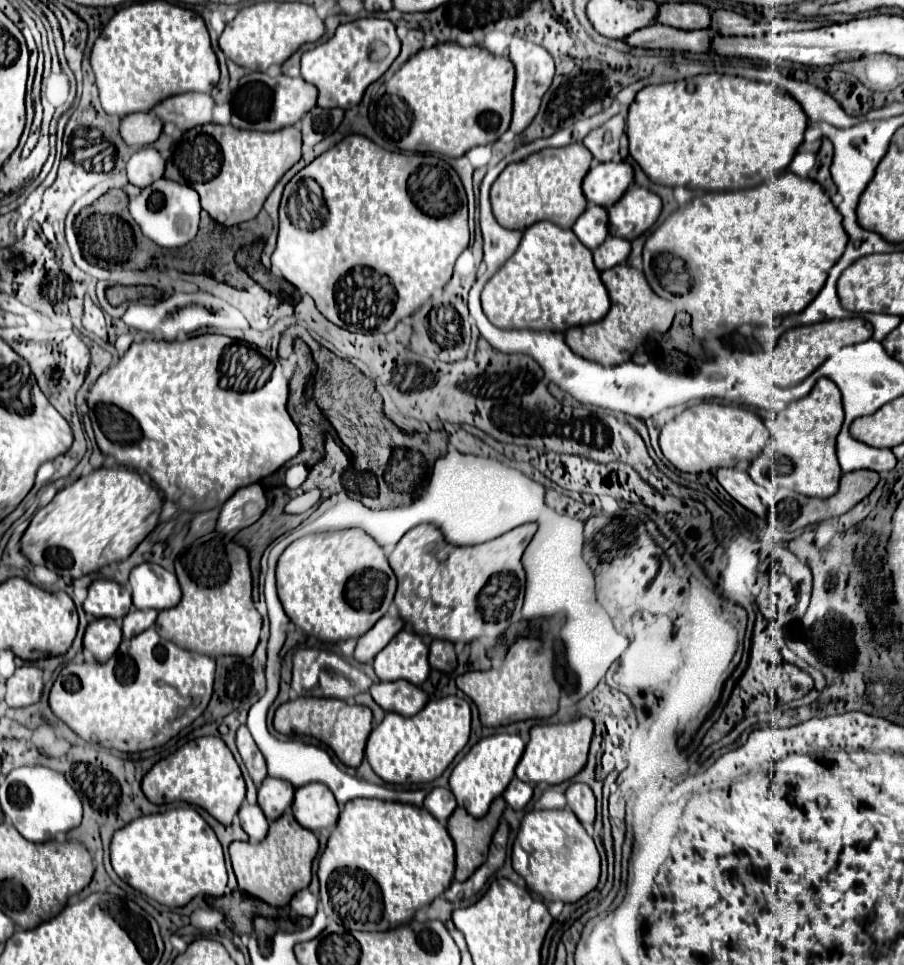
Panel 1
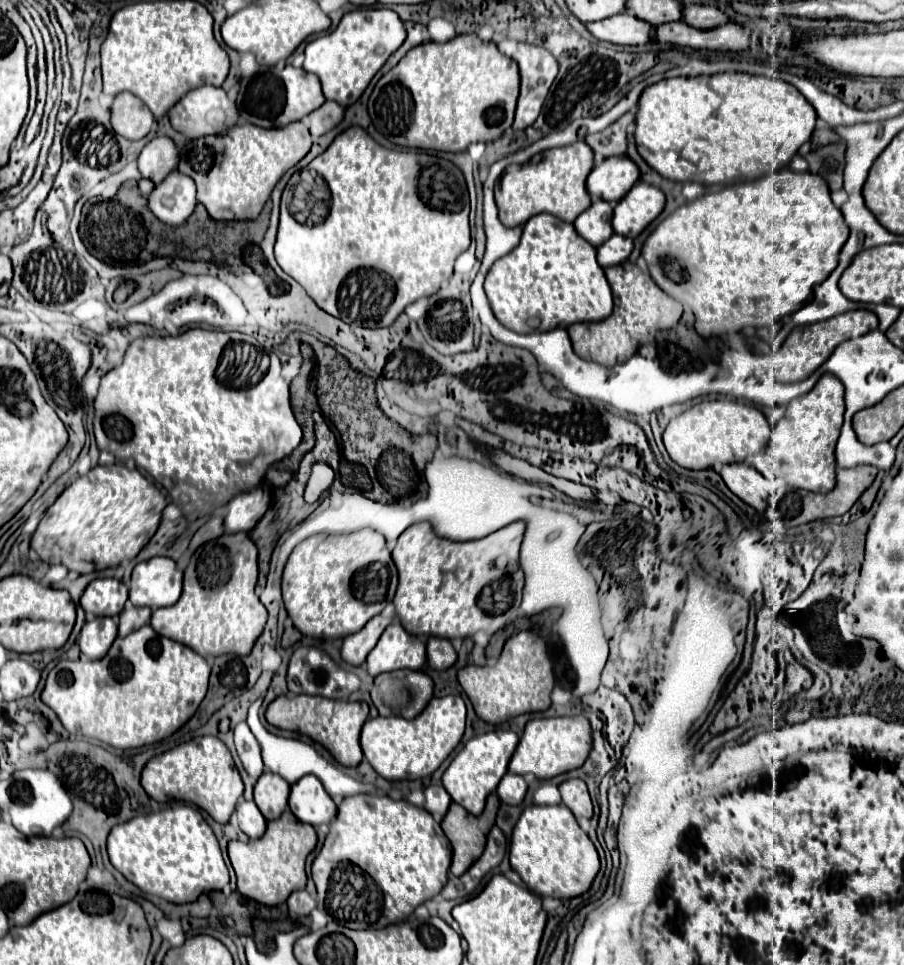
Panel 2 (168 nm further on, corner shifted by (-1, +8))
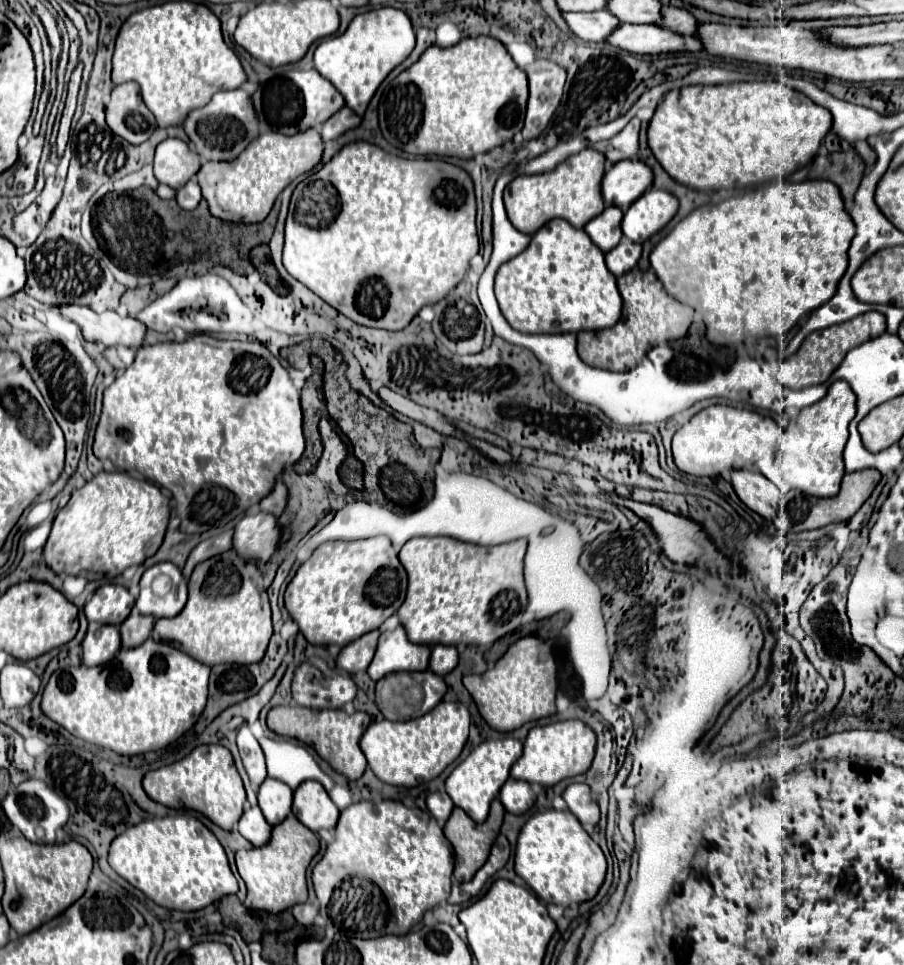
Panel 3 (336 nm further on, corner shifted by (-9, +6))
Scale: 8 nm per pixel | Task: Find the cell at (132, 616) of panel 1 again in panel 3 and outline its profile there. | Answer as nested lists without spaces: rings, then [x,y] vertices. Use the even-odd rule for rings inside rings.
[[[133,610],[133,614],[119,628],[119,632],[121,632],[121,644],[125,648],[139,646],[141,642],[145,642],[145,638],[151,636],[153,624],[155,624],[155,618],[143,616],[137,610]]]

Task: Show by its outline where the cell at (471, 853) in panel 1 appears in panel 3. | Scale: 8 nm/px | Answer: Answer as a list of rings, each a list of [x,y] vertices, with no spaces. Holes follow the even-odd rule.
[[[493,800],[489,820],[483,822],[483,824],[473,822],[461,808],[453,810],[451,818],[445,824],[445,836],[453,844],[453,850],[455,850],[455,878],[459,882],[471,880],[475,876],[475,872],[485,864],[485,860],[489,856],[489,850],[491,850],[491,844],[493,844],[493,840],[499,834],[499,828],[501,828],[501,822],[503,822],[503,814],[505,814],[505,808],[503,808],[503,804],[499,800]]]

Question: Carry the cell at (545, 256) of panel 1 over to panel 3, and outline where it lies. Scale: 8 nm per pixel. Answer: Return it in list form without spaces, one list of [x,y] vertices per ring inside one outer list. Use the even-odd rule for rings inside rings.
[[[549,220],[539,228],[525,252],[505,262],[495,276],[495,296],[505,320],[519,332],[543,334],[543,332],[581,332],[603,330],[617,324],[621,316],[621,294],[617,290],[615,276],[607,270],[603,252],[591,242],[591,238],[573,228],[567,220]]]

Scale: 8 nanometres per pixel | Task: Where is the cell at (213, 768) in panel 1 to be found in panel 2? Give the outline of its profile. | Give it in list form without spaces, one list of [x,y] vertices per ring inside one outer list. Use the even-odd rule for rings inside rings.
[[[215,736],[193,738],[161,756],[151,758],[141,772],[141,786],[157,802],[181,800],[197,804],[219,824],[229,822],[239,796],[243,796],[243,782],[235,770],[231,752]]]

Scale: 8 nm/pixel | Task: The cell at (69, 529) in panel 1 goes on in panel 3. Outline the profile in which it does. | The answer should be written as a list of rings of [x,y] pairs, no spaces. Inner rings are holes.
[[[99,472],[83,488],[71,494],[71,500],[53,520],[51,536],[43,548],[47,566],[57,574],[97,572],[109,578],[119,576],[133,564],[143,564],[161,546],[169,522],[169,498],[149,480],[131,478],[127,472]]]

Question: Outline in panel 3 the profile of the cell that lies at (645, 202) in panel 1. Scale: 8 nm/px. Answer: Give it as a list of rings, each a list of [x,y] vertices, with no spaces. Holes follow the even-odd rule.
[[[649,188],[625,212],[621,224],[623,234],[633,242],[643,244],[649,236],[659,232],[675,216],[677,208],[679,202],[673,194]]]

